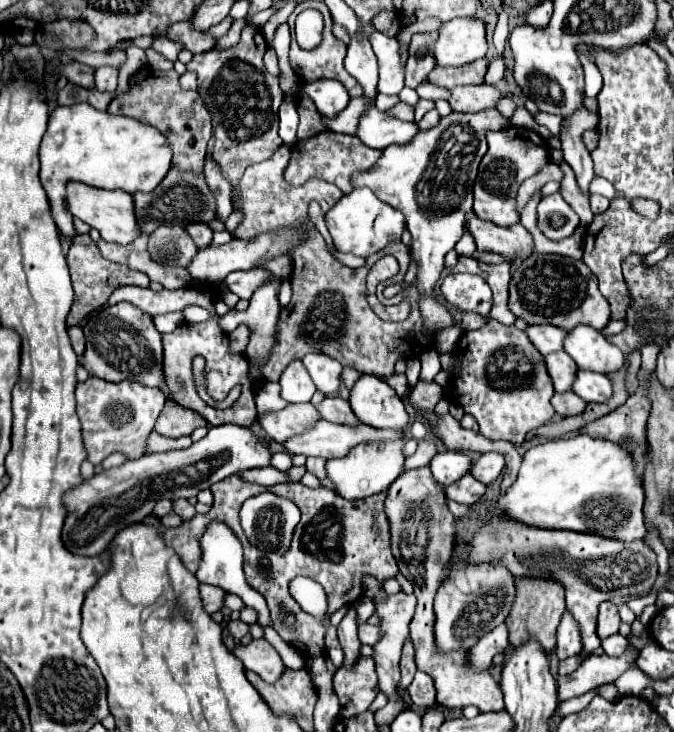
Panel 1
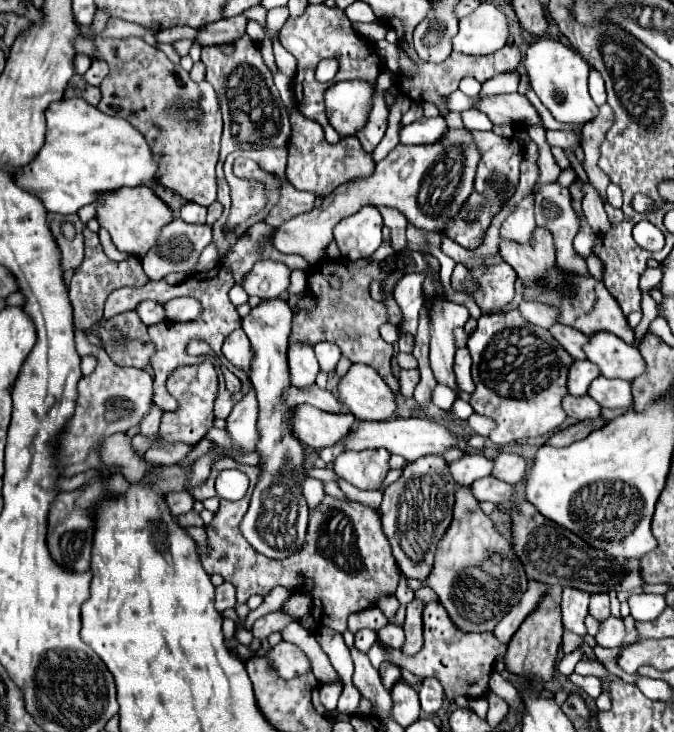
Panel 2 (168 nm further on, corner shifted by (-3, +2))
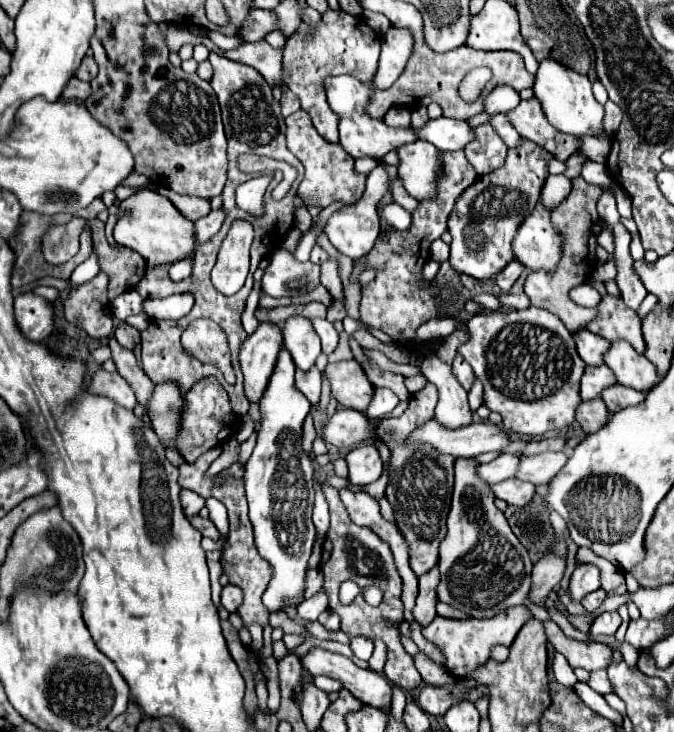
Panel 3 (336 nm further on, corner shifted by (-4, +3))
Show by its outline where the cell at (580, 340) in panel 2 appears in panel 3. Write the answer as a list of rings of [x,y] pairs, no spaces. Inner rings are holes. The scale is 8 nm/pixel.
[[[579,330],[573,334],[573,340],[577,344],[577,352],[583,358],[587,366],[599,366],[603,364],[603,352],[607,350],[609,342],[605,338],[599,338],[597,334],[589,330]]]

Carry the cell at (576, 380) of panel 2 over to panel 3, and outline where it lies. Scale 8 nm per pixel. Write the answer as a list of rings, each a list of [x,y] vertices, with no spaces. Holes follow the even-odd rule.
[[[587,366],[581,378],[581,398],[591,400],[601,394],[603,388],[615,384],[615,374],[605,366]]]

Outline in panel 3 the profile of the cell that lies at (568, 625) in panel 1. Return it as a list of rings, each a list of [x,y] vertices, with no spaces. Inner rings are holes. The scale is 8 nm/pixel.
[[[581,564],[573,570],[571,574],[571,584],[569,584],[569,594],[573,602],[581,602],[589,592],[599,590],[599,568],[595,564]]]

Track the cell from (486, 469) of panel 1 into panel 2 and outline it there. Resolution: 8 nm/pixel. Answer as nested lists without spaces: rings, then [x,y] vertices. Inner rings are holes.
[[[500,453],[494,459],[494,469],[492,475],[498,477],[500,481],[506,483],[520,483],[526,477],[528,471],[528,463],[522,455],[514,455],[514,453]]]

